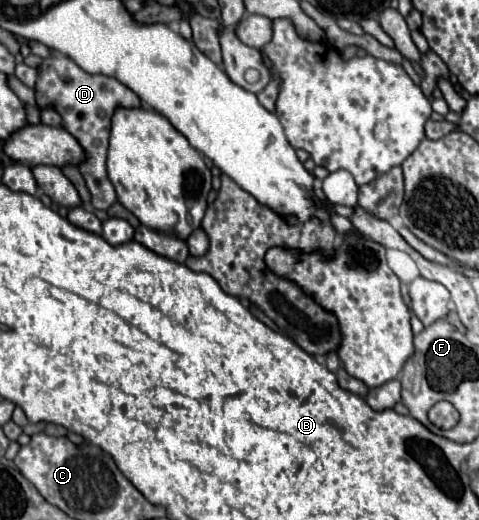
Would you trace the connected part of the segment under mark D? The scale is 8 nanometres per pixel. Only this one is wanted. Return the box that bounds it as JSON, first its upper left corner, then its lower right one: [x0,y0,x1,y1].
[35,54,141,210]

